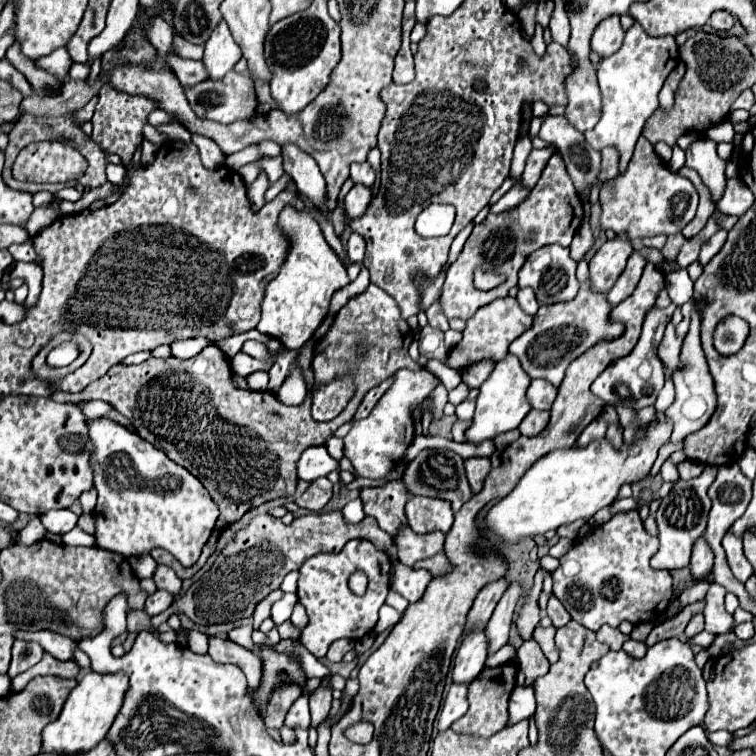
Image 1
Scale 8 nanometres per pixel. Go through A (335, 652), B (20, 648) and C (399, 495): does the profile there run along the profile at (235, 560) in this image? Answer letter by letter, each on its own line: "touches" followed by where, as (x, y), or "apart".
A: apart
B: apart
C: touches (379, 525)

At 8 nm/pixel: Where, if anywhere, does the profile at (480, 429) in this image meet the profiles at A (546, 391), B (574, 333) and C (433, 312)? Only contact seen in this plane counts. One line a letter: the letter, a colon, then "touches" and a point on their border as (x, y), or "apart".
A: touches (526, 396)
B: touches (521, 365)
C: apart

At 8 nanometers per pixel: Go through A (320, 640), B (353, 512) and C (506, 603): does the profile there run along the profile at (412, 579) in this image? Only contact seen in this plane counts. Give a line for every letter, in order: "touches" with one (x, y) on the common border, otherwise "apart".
A: touches (388, 575)
B: apart
C: apart

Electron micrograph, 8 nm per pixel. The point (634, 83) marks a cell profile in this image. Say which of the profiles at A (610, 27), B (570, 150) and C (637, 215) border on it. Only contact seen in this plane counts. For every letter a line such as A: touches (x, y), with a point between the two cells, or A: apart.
A: touches (617, 49)
B: touches (589, 143)
C: touches (631, 155)

